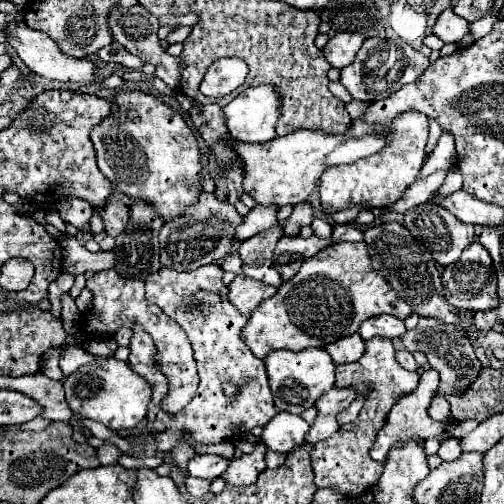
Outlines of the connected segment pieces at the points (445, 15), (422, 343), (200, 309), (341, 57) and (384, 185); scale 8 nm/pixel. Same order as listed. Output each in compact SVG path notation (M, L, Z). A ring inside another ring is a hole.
M452 7L444 9L438 19L436 19L436 25L432 29L432 33L436 37L440 37L444 43L458 43L466 33L470 31L470 23L464 21L462 17L458 17Z
M422 317L414 329L410 329L402 335L402 343L406 349L422 349L430 367L438 371L440 383L434 393L436 397L448 397L448 395L462 393L466 387L472 385L472 381L476 381L476 377L482 371L482 365L480 365L478 357L474 355L474 347L470 343L468 335L458 325L448 325L438 319Z
M202 265L194 271L174 271L174 269L160 269L152 273L146 279L146 299L156 303L168 317L172 317L192 341L194 359L198 363L198 375L200 375L200 387L196 391L196 397L190 401L190 405L178 413L168 415L158 405L158 395L166 395L166 377L158 373L152 365L154 357L154 343L150 335L140 325L134 325L132 339L130 339L130 357L128 365L132 371L136 371L140 377L152 385L152 403L148 409L148 421L164 421L166 431L152 435L156 447L160 451L170 451L188 431L196 441L200 443L220 443L224 439L234 439L242 433L250 433L254 427L264 427L274 415L274 401L268 387L268 375L264 369L264 361L252 355L252 351L240 341L240 331L246 325L246 317L242 317L236 307L228 301L228 289L222 283L222 269L212 265ZM232 381L232 385L240 387L240 397L236 401L228 401L222 393L222 383Z
M340 31L322 49L324 51L324 57L328 57L328 63L332 67L342 69L342 67L346 67L346 65L350 65L354 61L354 57L356 57L360 45L364 43L364 39L366 37L362 33Z
M404 113L392 123L392 131L388 133L388 145L380 151L374 153L368 159L360 159L358 163L352 165L338 165L332 169L326 169L324 175L320 177L318 185L318 197L320 197L320 207L324 215L334 215L342 209L348 207L366 207L366 209L386 209L392 203L396 203L404 191L416 181L418 171L422 169L424 163L424 147L428 139L428 119L422 113Z

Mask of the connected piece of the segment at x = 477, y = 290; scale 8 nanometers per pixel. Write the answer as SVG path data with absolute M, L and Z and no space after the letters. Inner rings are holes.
M472 243L456 265L450 265L442 273L444 297L450 305L470 309L470 311L486 311L496 305L496 273L492 269L492 259L480 243Z

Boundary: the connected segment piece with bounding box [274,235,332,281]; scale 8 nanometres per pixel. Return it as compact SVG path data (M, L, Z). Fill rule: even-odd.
M299 235L282 237L274 249L274 267L280 269L282 277L288 281L298 273L302 263L310 259L316 251L328 247L330 239L320 239L316 235L302 239Z

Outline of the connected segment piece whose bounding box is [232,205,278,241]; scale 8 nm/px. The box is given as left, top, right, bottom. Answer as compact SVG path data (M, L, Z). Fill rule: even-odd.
M256 205L244 219L242 223L236 227L236 233L232 237L232 241L246 241L250 239L252 235L258 235L266 229L270 229L272 225L278 223L276 219L276 211L278 209L272 209L272 205Z

